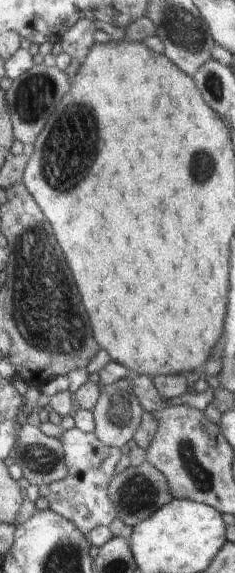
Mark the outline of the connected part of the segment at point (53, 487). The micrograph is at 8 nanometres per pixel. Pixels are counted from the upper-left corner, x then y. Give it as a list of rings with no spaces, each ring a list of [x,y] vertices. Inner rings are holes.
[[[77,427],[63,429],[58,439],[63,445],[67,474],[61,480],[48,484],[49,495],[46,498],[49,509],[71,519],[85,534],[91,534],[95,527],[101,525],[109,527],[116,514],[106,490],[116,473],[116,464],[123,451],[105,446],[94,432],[86,433]]]

